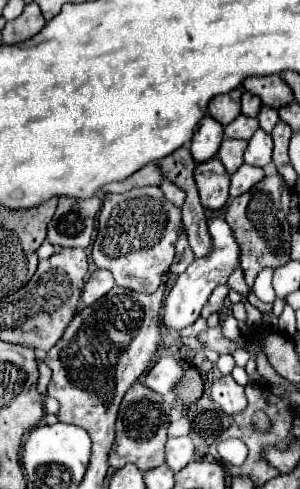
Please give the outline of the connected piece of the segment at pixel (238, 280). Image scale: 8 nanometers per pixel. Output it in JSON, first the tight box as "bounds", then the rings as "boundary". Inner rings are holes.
{"bounds":[228,267,250,295],"boundary":[[[236,267],[234,269],[234,273],[230,275],[230,279],[228,279],[228,287],[232,289],[232,291],[238,291],[238,293],[242,293],[242,295],[246,295],[250,289],[248,289],[248,285],[244,283],[244,273],[242,273],[242,269],[240,267]]]}

